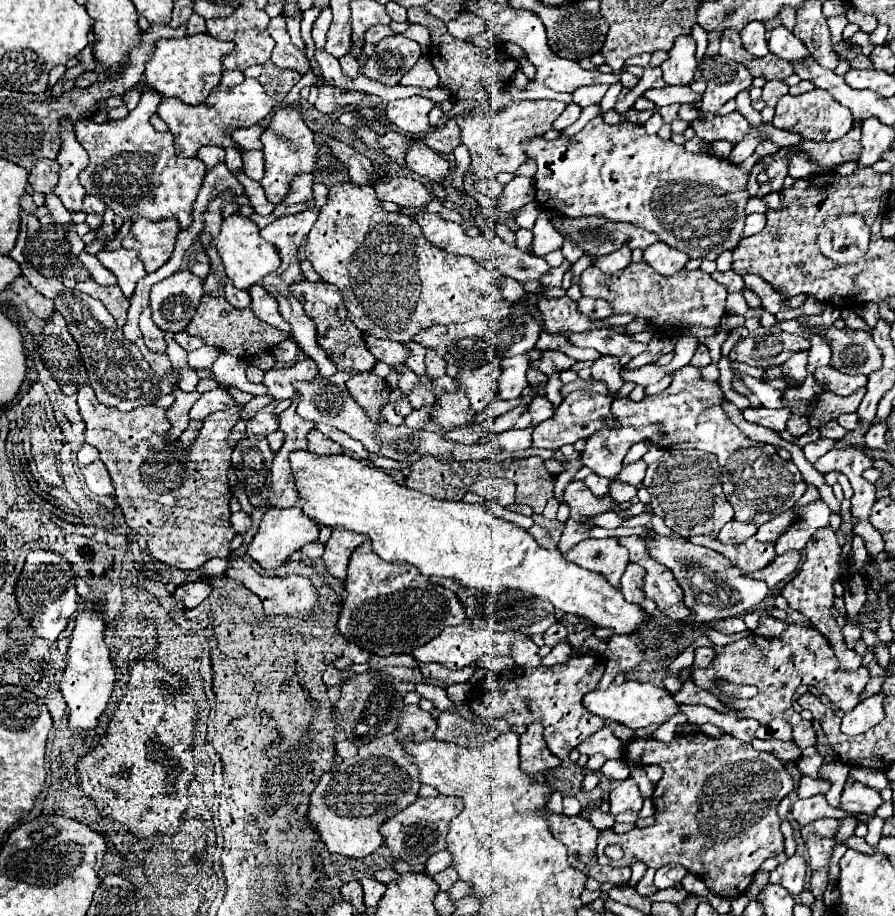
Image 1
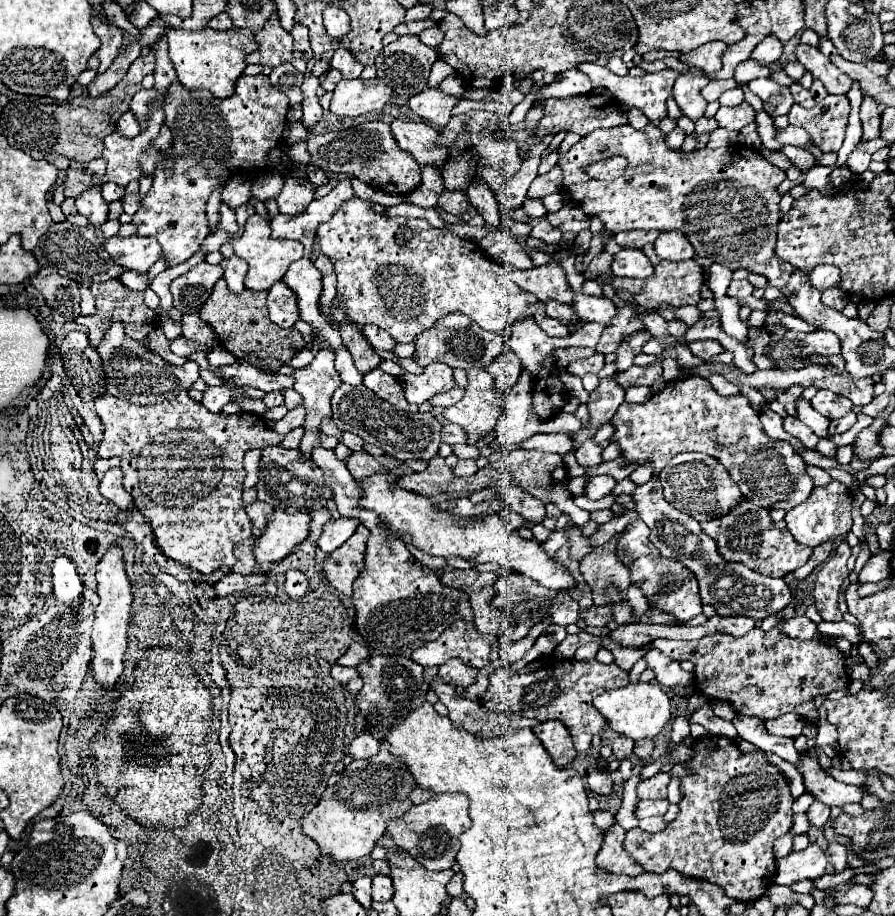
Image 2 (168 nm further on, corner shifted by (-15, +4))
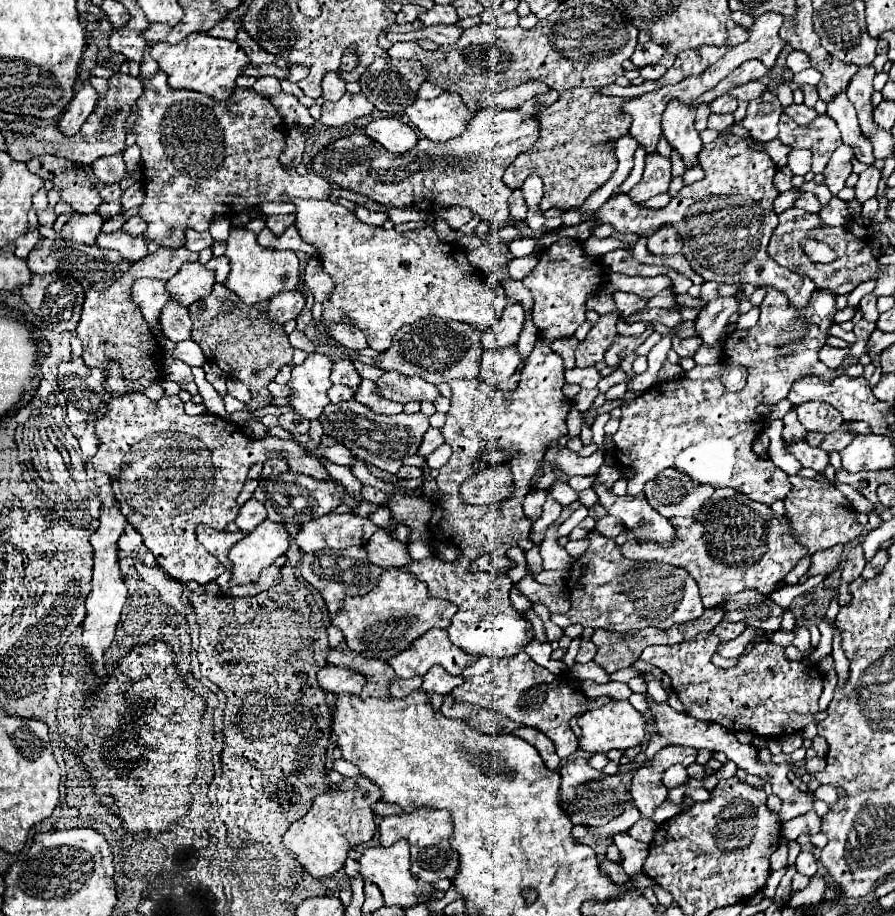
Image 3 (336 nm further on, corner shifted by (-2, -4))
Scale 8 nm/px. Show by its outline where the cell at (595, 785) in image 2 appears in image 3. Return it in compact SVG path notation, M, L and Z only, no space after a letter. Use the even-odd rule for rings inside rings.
M585 758L567 760L561 766L561 808L567 812L573 824L581 826L605 826L613 818L621 816L625 812L625 804L631 802L631 794L621 782L617 788L609 788L609 778L621 778L621 776L607 776L595 768L589 766Z

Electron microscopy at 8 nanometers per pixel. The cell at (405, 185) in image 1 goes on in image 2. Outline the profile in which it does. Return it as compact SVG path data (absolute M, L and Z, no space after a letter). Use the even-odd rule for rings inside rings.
M444 190L438 198L438 206L454 216L460 216L470 208L470 202L464 192L454 192L454 190Z

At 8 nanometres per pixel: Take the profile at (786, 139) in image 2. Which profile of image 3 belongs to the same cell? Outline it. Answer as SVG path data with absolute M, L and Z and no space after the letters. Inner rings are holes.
M791 150L789 154L789 164L793 174L805 176L811 170L811 152L809 150Z

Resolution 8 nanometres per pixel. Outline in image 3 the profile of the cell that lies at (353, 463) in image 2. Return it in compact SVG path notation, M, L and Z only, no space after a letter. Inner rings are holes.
M363 486L363 498L371 504L377 504L377 506L383 506L383 502L387 502L387 494L383 494L381 490L377 488L371 488L371 486Z

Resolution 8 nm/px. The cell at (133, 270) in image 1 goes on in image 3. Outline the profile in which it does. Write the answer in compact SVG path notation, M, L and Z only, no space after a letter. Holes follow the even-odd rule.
M117 230L117 232L111 232L111 234L101 232L99 238L97 238L97 246L117 250L129 262L137 262L137 260L147 256L145 238L143 236L133 236L125 230Z

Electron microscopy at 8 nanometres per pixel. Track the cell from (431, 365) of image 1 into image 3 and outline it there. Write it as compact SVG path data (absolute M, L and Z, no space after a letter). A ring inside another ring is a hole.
M395 370L385 372L377 382L377 390L383 398L391 400L391 402L399 402L399 404L407 404L407 402L423 402L429 400L433 402L439 396L439 390L425 382L419 376L403 376Z

